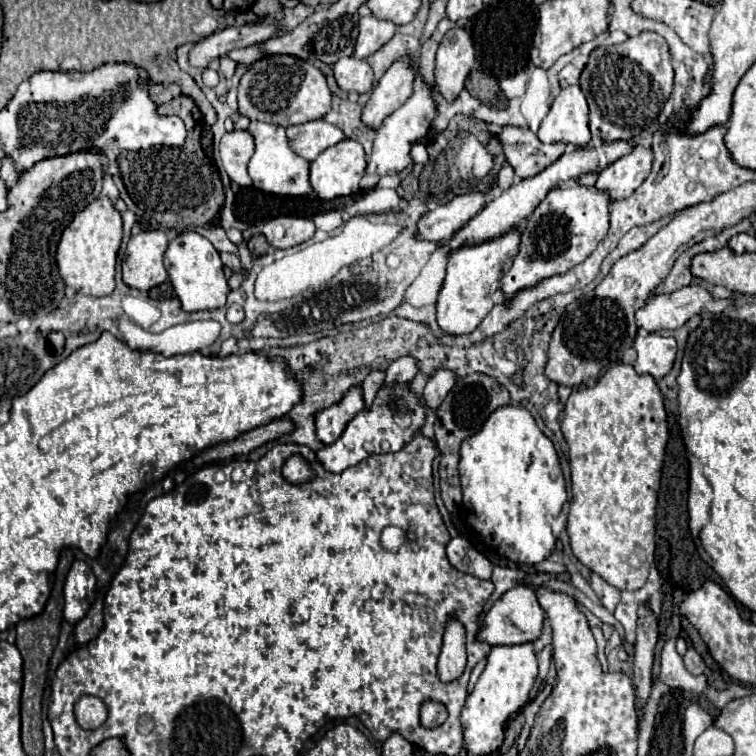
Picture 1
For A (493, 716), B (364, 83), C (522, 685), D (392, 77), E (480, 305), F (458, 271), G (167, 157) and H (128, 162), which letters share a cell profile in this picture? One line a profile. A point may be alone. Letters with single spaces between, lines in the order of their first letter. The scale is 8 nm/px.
A C
B
D
E F
G H

